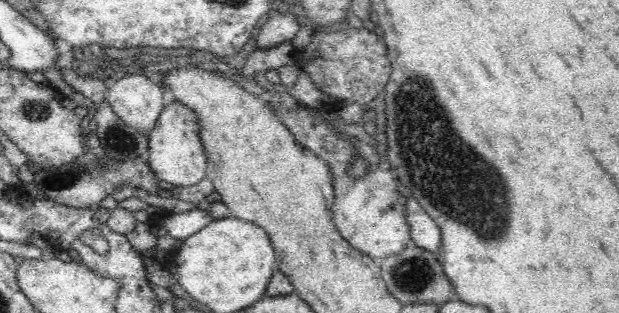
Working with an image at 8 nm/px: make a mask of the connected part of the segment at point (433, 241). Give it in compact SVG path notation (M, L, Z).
M412 196L406 199L406 216L411 228L412 244L426 245L430 252L440 252L441 228Z

